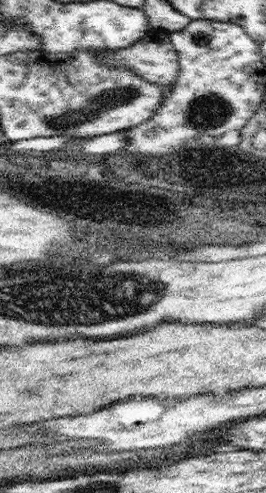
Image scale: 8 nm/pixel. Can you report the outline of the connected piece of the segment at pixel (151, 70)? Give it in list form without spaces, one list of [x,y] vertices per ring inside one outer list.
[[[150,31],[139,42],[127,48],[107,51],[106,53],[98,51],[97,55],[100,64],[106,64],[110,68],[128,66],[130,70],[143,80],[158,84],[167,90],[176,83],[177,77],[179,76],[180,64],[177,51],[169,40],[169,33],[163,31]]]

